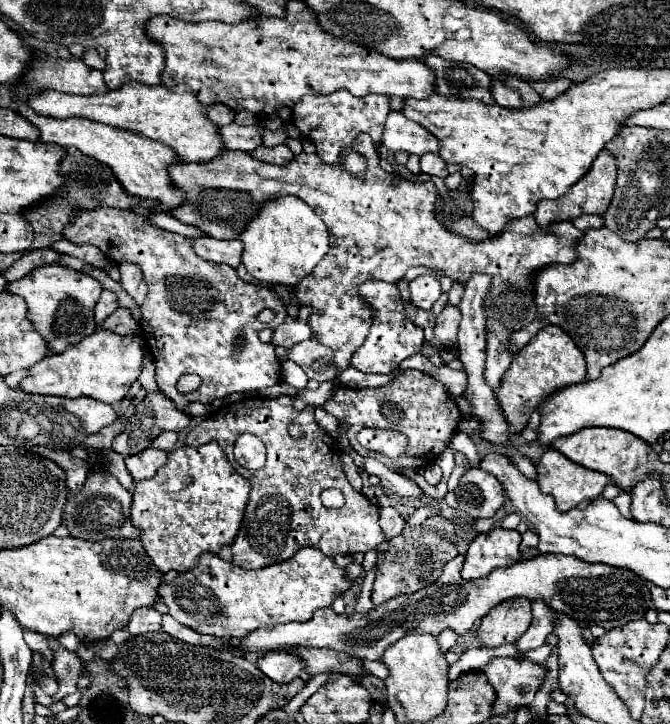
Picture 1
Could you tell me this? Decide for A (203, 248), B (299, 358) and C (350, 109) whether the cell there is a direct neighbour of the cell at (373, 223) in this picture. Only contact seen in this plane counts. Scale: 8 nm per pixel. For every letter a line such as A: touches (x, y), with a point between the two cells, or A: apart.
A: touches (221, 239)
B: touches (333, 356)
C: touches (364, 133)

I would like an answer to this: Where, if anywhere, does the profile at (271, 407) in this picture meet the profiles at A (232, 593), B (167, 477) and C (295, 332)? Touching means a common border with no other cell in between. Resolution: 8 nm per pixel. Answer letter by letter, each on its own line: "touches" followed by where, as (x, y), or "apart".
A: touches (283, 561)
B: touches (235, 472)
C: apart

